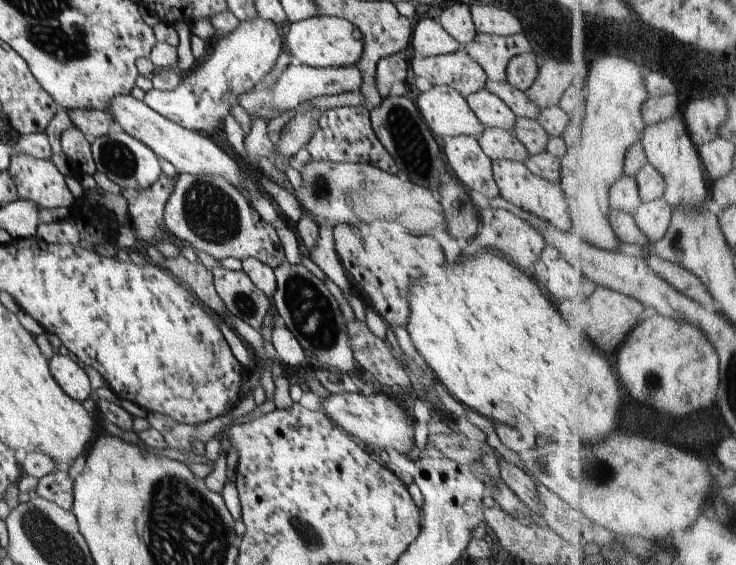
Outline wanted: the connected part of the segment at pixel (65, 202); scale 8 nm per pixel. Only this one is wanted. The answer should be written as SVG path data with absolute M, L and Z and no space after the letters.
M14 154L10 160L9 170L12 180L18 190L18 196L22 200L32 200L38 204L38 214L42 208L70 208L75 198L68 189L65 177L58 172L51 160L32 158L28 154Z

